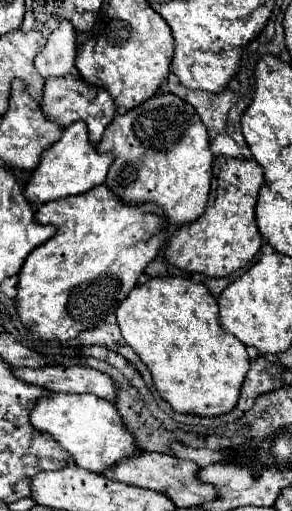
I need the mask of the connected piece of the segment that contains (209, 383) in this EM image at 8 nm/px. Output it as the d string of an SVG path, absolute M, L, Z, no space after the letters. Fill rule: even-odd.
M149 278L129 292L115 312L123 338L135 350L135 354L147 364L153 384L163 400L167 400L175 412L215 418L231 412L237 406L241 384L249 370L249 356L245 346L219 326L217 300L203 284L195 284L189 278Z

